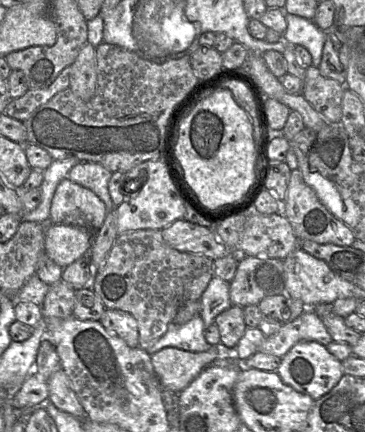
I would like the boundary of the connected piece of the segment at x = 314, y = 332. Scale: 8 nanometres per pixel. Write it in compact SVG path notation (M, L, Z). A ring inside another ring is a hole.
M306 309L294 321L282 324L277 333L265 337L259 352L282 358L301 341L315 341L325 347L333 341L325 325L312 309Z

